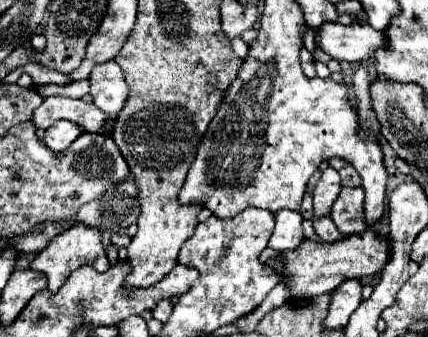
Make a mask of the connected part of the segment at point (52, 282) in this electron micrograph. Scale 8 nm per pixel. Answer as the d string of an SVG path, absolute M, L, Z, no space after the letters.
M76 224L72 226L70 230L58 234L30 264L30 270L38 270L38 272L44 272L46 278L48 278L48 284L46 288L50 292L58 292L58 288L66 282L66 278L78 270L80 266L94 266L98 272L106 272L106 268L110 268L108 264L108 258L106 258L106 252L102 248L102 234L100 230L96 228L86 228L84 224Z

